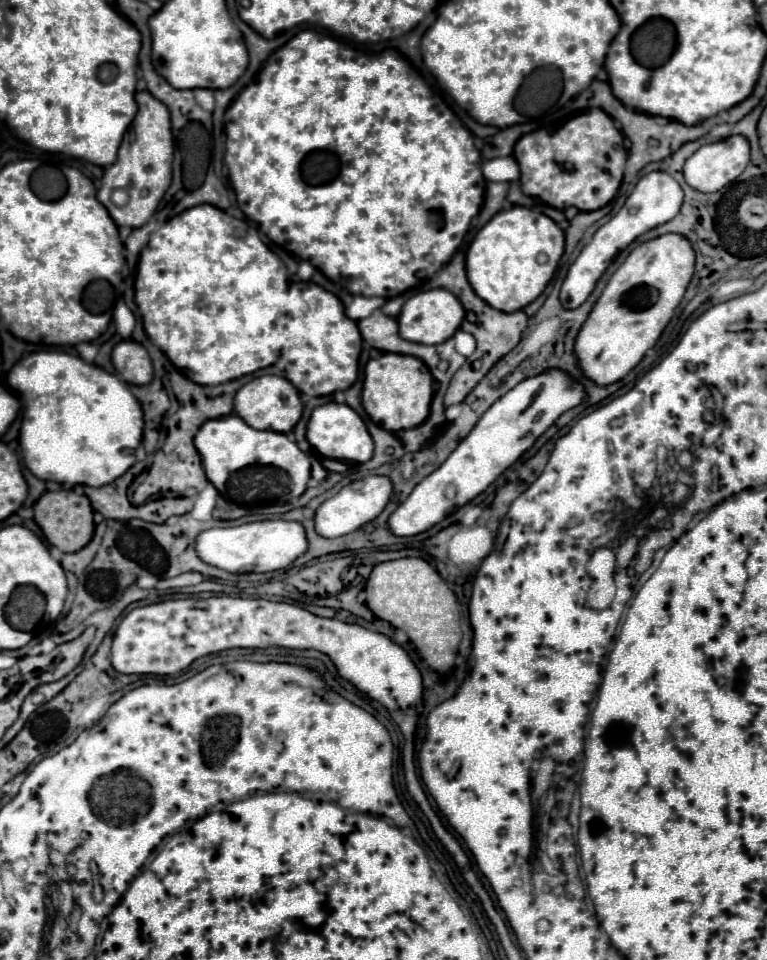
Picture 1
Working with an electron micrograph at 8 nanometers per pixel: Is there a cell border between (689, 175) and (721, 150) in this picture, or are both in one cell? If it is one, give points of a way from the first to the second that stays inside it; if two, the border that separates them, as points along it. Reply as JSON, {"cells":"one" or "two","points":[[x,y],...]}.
{"cells":"one","points":[[703,158]]}

